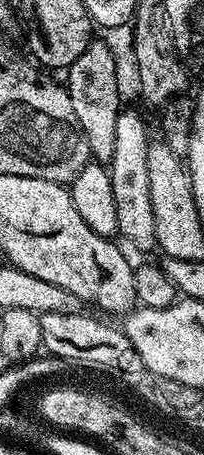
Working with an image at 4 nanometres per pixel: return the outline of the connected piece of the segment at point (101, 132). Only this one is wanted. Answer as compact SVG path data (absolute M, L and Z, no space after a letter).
M90 41L89 47L67 67L67 89L71 96L71 108L75 108L75 117L79 120L79 128L83 128L83 136L87 136L89 153L96 161L108 164L113 160L115 152L115 120L121 115L123 103L121 103L121 90L117 87L117 62L109 51L105 42Z

